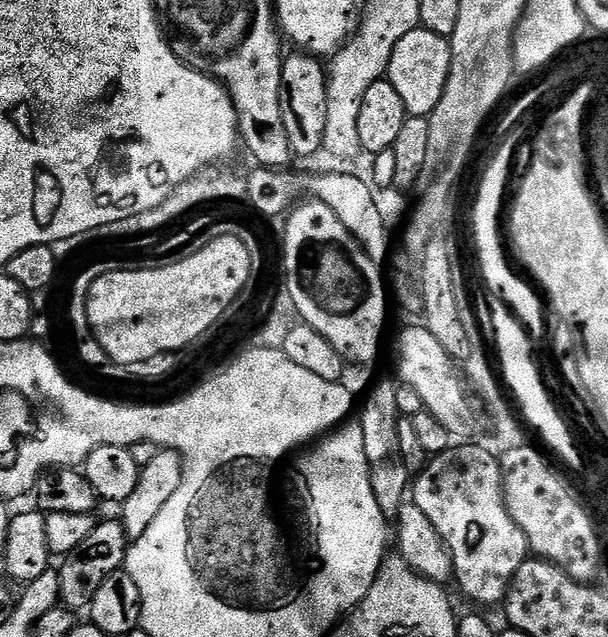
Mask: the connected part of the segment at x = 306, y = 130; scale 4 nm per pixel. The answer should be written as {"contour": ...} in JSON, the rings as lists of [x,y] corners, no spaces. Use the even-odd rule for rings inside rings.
{"contour":[[[300,50],[293,53],[293,56],[283,57],[280,109],[282,122],[286,126],[286,138],[290,142],[293,153],[301,157],[314,154],[319,148],[324,147],[328,77],[325,65],[317,57]]]}

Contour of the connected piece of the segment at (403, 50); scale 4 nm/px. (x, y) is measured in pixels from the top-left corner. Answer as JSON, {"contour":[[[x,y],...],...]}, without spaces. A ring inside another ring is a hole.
{"contour":[[[415,28],[394,46],[394,54],[388,63],[386,79],[398,90],[402,106],[408,116],[431,116],[446,90],[452,65],[452,46],[445,37],[425,28]]]}

